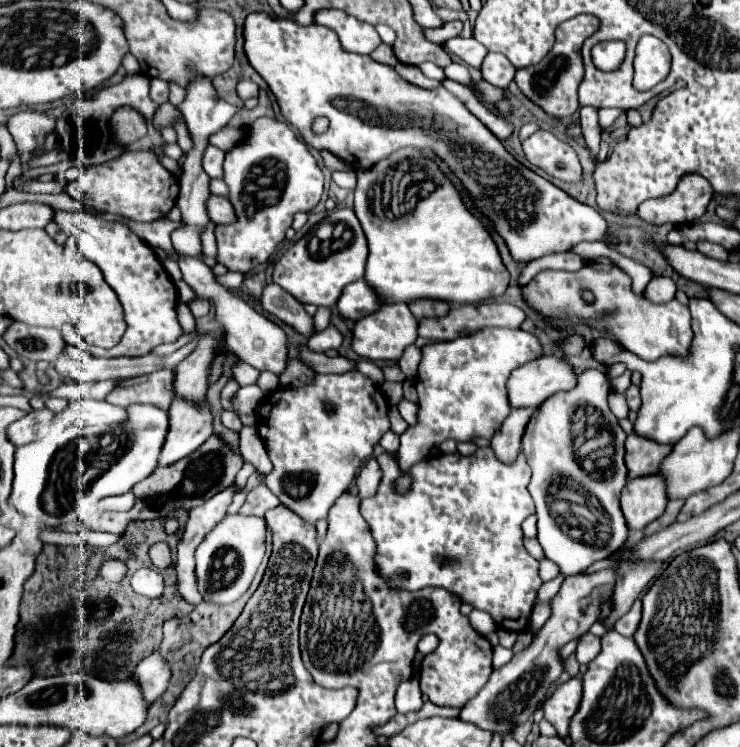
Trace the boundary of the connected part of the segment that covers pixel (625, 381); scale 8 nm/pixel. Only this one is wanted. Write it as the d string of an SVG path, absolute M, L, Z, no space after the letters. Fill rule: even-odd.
M626 370L621 376L609 379L609 390L613 392L625 393L625 390L632 384L631 383L632 372Z

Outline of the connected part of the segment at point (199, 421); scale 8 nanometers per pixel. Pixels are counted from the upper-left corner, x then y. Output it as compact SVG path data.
M173 400L167 410L169 430L159 456L159 466L171 466L177 460L195 452L211 434L209 404L191 404L187 400Z

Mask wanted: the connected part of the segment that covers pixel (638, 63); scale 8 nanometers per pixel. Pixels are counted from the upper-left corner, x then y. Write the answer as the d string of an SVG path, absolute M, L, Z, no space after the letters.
M643 36L635 48L633 86L642 89L659 84L669 74L671 54L655 36Z

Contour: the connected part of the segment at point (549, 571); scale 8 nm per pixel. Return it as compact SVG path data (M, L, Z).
M541 558L539 560L539 574L547 582L547 580L551 580L551 578L555 578L559 574L559 566L555 562L551 562L549 558Z

